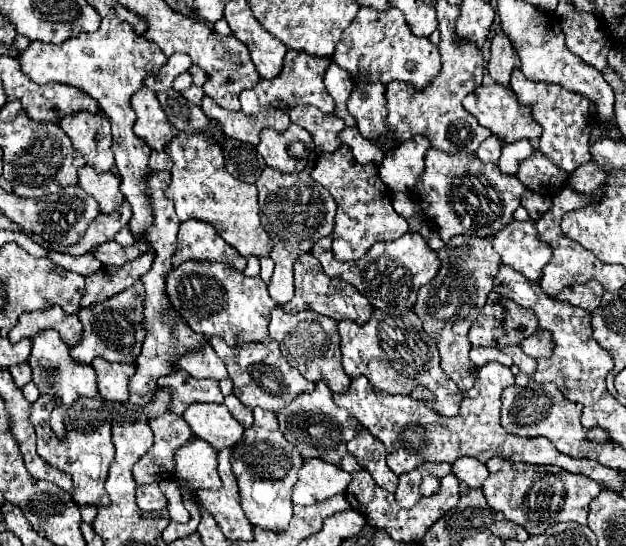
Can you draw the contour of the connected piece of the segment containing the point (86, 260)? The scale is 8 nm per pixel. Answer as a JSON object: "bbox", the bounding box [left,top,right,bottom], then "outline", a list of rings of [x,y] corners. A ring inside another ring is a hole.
{"bbox":[49,253,103,277],"outline":[[[51,253],[49,259],[51,259],[53,263],[57,263],[59,267],[69,269],[69,271],[73,271],[73,273],[79,273],[79,275],[83,275],[83,277],[87,277],[87,275],[91,275],[91,273],[95,273],[97,269],[103,267],[101,261],[97,261],[91,253],[81,255],[81,257],[71,257],[71,255],[61,255],[61,253]]]}

